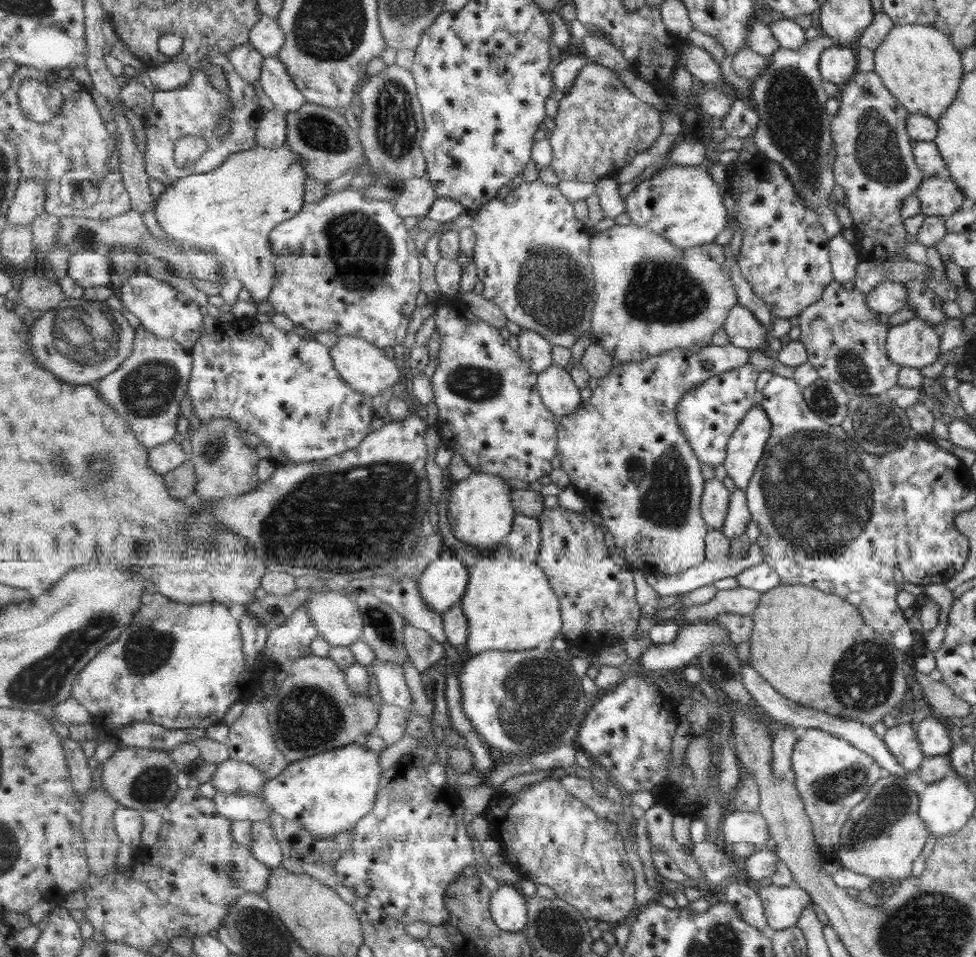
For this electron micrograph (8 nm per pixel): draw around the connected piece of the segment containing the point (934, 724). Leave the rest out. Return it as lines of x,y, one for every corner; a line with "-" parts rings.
928,715
916,726
915,738
919,741
921,746
921,752
924,756
935,756
935,755
947,755
949,749
951,748
951,740
947,735
947,730
943,724
940,724
937,720
937,716

